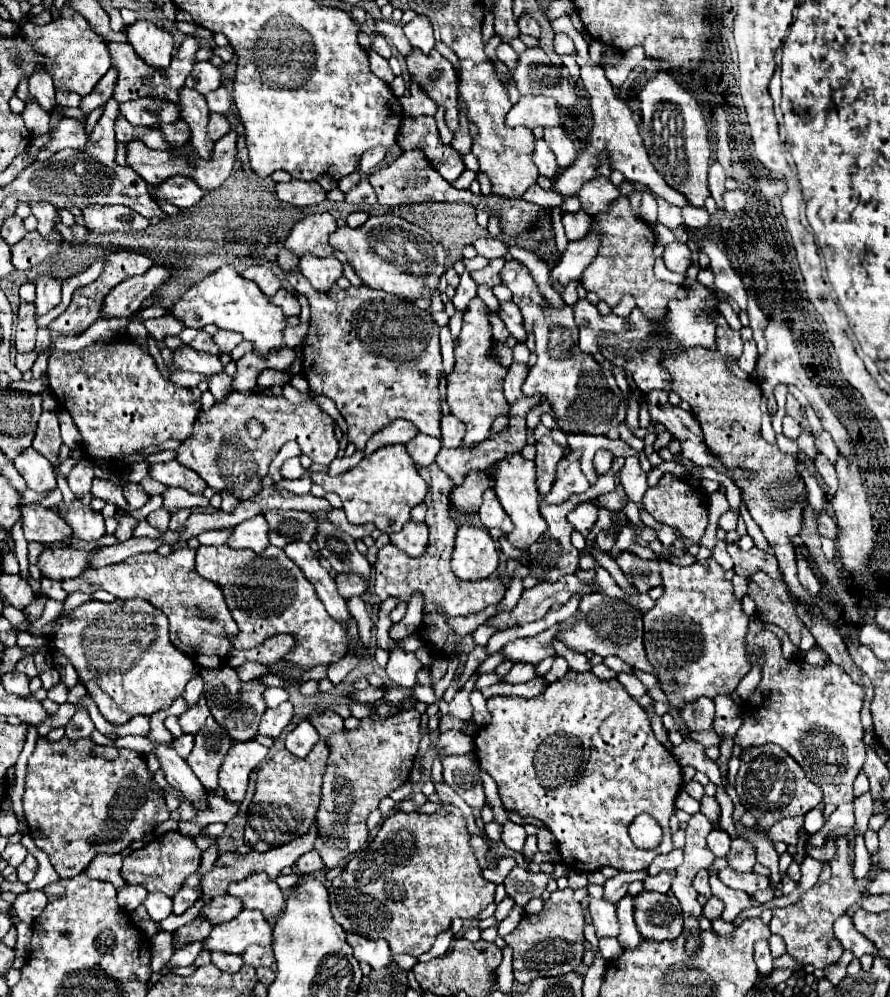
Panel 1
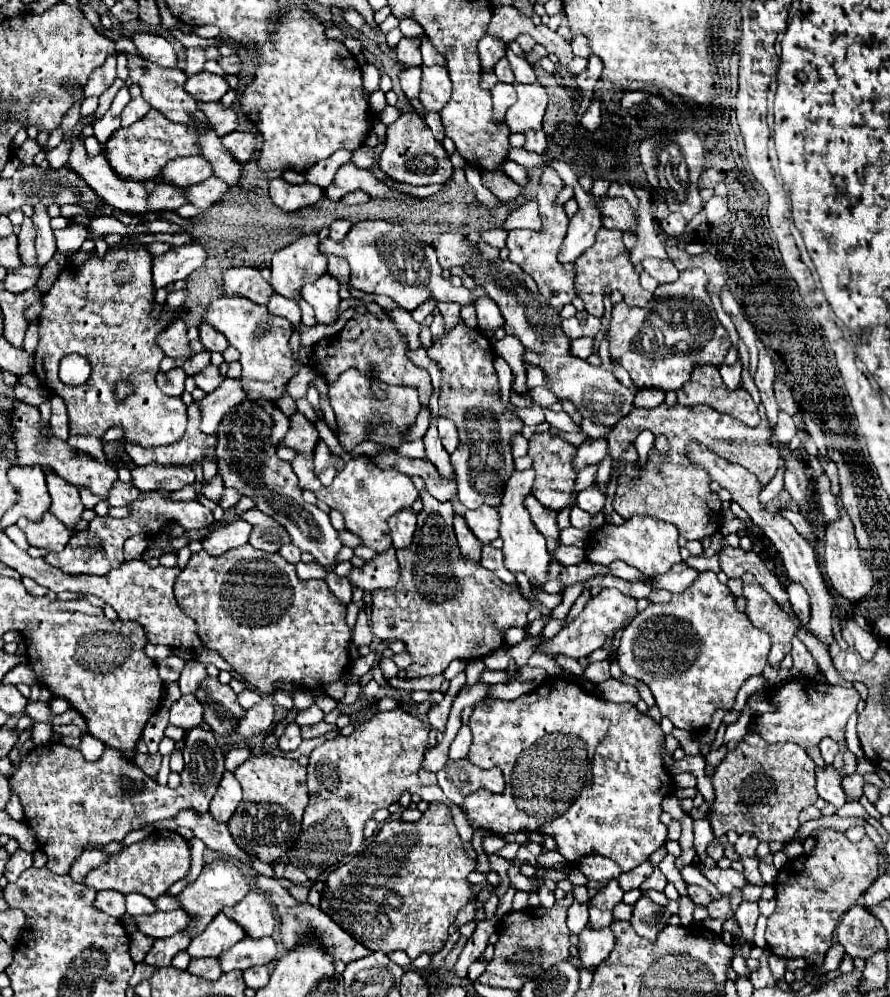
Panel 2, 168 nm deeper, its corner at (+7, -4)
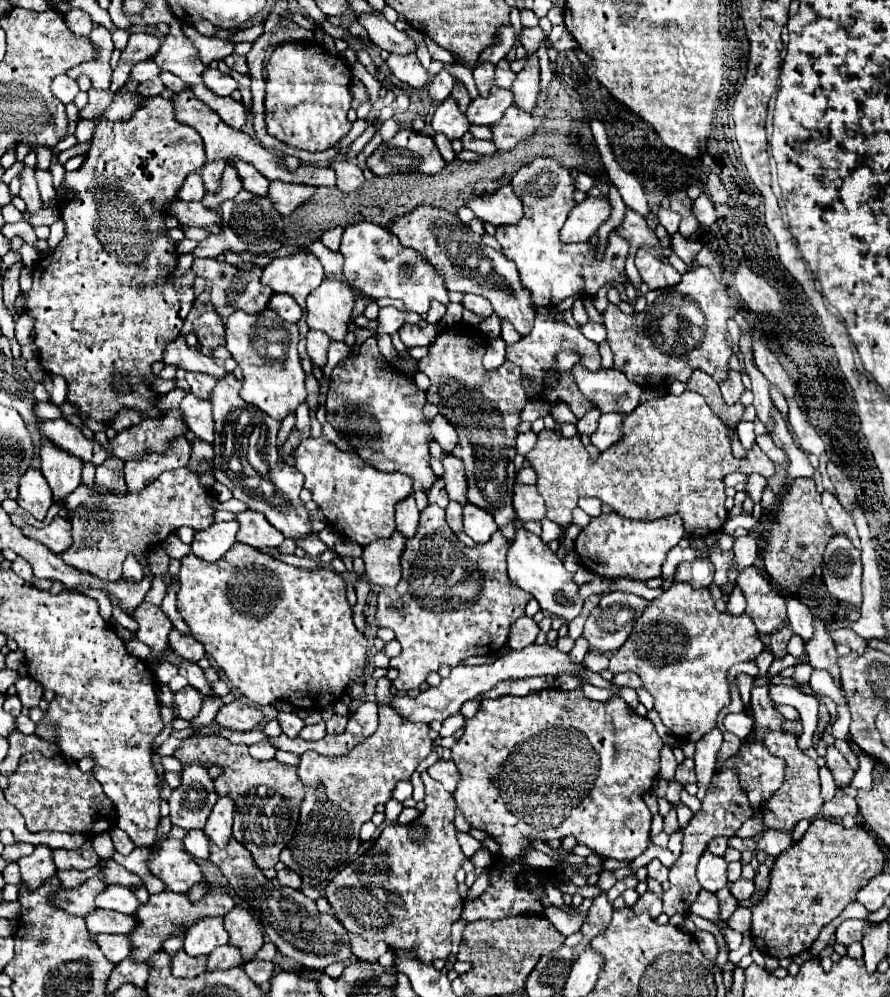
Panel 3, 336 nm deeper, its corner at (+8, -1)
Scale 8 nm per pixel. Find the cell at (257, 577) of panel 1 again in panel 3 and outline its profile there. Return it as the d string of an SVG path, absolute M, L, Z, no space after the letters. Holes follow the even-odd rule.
M234 543L234 547L230 547L230 551L216 563L208 563L198 559L196 555L186 555L182 559L182 569L180 569L180 591L178 591L178 611L182 615L182 619L186 621L186 625L190 627L192 635L204 645L204 651L210 659L214 659L214 663L218 665L218 669L222 669L222 673L226 675L226 679L232 683L232 687L246 697L248 701L252 701L254 705L272 705L272 701L288 701L290 705L298 707L298 709L312 709L312 711L322 711L324 707L336 703L348 689L350 683L366 683L366 653L368 653L368 641L362 633L358 633L358 629L352 623L352 611L350 605L346 601L346 583L344 579L334 573L332 569L316 569L316 571L308 571L302 567L290 567L284 565L282 561L274 559L272 555L264 555L258 549L244 545L244 543Z

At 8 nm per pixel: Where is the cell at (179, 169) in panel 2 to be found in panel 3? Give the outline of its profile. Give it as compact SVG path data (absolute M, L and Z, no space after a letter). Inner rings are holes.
M212 161L212 163L206 163L200 171L202 179L204 179L204 185L208 189L208 193L218 193L218 187L220 187L220 177L222 177L222 171L224 171L226 163L224 161Z

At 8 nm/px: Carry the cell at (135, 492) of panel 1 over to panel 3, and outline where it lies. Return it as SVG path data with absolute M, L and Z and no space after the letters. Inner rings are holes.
M108 457L102 465L96 467L96 487L98 491L114 491L114 493L126 493L126 483L122 475L124 461L118 457Z

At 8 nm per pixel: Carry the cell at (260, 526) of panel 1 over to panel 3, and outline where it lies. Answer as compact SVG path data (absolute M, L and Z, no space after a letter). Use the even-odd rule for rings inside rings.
M236 521L214 523L208 529L194 533L190 549L196 557L214 563L222 559L222 555L236 543L236 533L238 533Z

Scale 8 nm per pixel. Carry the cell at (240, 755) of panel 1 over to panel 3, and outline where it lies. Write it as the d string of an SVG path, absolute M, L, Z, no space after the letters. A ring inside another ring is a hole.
M218 797L212 815L208 817L208 823L204 827L204 833L220 849L226 847L226 843L232 837L232 815L234 815L234 803L226 797Z

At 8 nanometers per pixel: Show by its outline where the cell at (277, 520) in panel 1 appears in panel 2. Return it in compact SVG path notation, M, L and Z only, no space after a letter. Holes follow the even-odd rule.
M257 508L247 510L241 518L253 526L253 532L249 538L249 544L253 548L259 548L265 552L277 552L285 542L291 542L287 532L283 530L283 526L279 526L279 522L275 522L275 518L263 514Z

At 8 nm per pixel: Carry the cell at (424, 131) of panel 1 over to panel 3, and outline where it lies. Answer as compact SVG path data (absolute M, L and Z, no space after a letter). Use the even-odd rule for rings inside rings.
M402 129L394 139L382 143L368 159L368 169L374 175L388 175L400 171L420 171L434 175L442 171L446 161L440 157L432 137Z

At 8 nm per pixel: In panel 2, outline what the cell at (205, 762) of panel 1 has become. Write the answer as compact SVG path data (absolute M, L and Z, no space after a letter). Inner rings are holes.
M205 726L191 728L185 734L183 742L183 756L185 756L185 768L181 772L181 786L171 790L169 786L159 786L153 778L149 778L133 760L129 760L123 752L115 748L105 748L103 756L95 762L89 762L83 758L79 748L69 748L61 742L51 742L43 746L35 746L25 760L21 762L21 768L11 776L9 784L17 792L23 810L25 810L25 822L35 832L39 848L49 856L47 868L55 874L67 874L71 870L71 864L87 844L109 844L109 842L121 842L129 832L139 830L147 824L155 824L161 820L167 820L175 816L181 808L193 808L197 812L207 812L209 802L221 782L223 776L223 764L225 756L221 746L217 744L217 738L211 730Z

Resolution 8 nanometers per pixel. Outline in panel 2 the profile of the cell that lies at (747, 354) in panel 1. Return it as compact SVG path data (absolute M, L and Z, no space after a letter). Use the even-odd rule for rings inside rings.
M737 360L733 366L727 366L725 370L721 370L723 382L727 388L739 388L741 384L741 360Z

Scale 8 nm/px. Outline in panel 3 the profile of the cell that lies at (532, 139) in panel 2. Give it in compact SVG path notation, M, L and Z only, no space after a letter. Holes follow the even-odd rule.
M508 107L504 117L490 125L492 143L500 151L512 149L518 141L530 137L534 133L534 117L526 115L526 111L518 111L518 107Z

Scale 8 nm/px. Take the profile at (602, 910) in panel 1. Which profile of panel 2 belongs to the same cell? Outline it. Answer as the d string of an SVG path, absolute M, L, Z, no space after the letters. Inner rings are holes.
M587 926L579 934L579 958L581 966L585 968L597 968L613 950L615 936L609 926L605 928L591 928Z

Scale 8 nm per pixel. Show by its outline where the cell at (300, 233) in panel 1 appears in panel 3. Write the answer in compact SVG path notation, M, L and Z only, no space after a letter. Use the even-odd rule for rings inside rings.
M304 249L304 253L278 257L268 267L264 267L262 283L274 293L286 293L296 299L296 303L306 309L306 297L322 283L324 271L320 261Z

